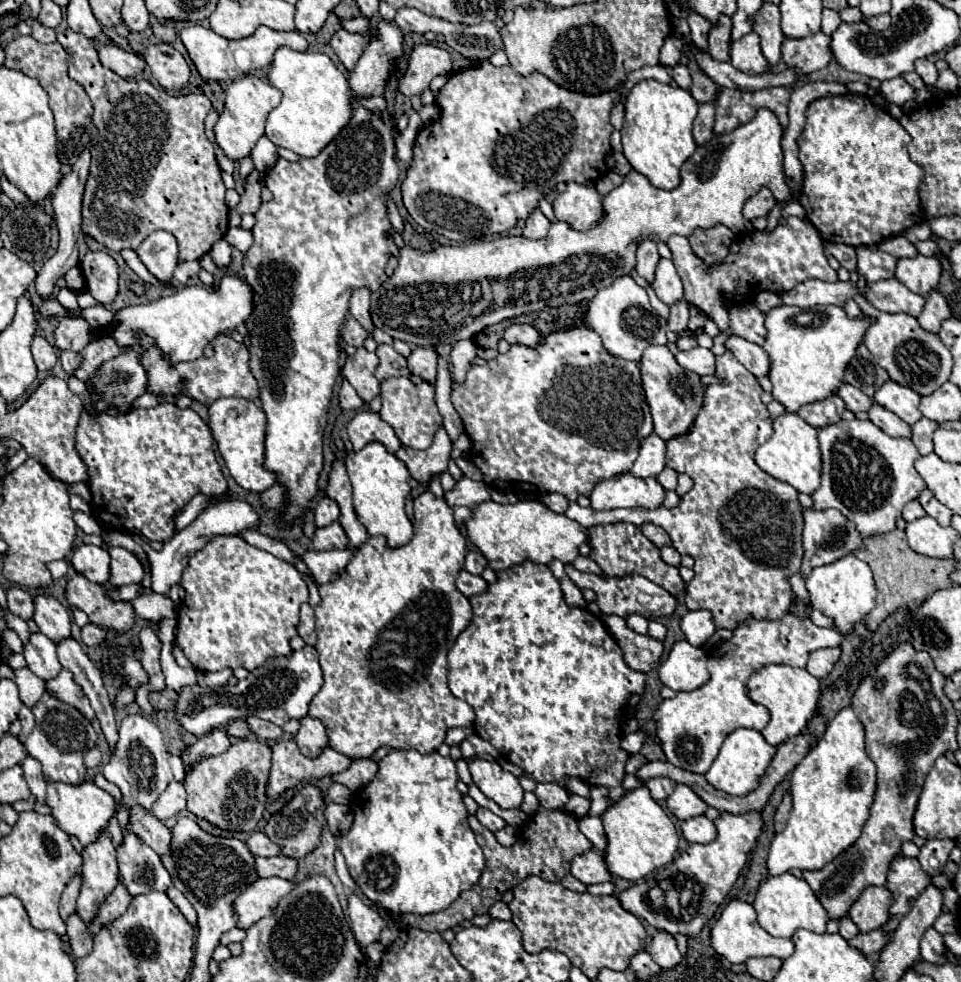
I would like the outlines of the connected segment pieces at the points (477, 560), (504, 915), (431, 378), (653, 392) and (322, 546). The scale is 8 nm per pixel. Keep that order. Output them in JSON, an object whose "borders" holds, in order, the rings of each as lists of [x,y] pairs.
{"borders":[[[[471,551],[465,559],[465,569],[473,575],[481,575],[483,569],[489,565],[489,561],[479,553],[479,551]]],[[[497,901],[497,905],[491,907],[489,915],[491,915],[493,919],[503,919],[503,921],[509,921],[509,919],[511,919],[511,911],[509,911],[507,903],[503,903],[503,901]]],[[[415,347],[409,355],[409,371],[427,383],[435,383],[437,353],[433,347]]],[[[649,345],[649,349],[645,349],[643,353],[639,369],[643,379],[645,399],[653,415],[655,433],[665,441],[669,437],[675,437],[677,433],[685,433],[685,429],[689,429],[689,425],[693,423],[697,409],[701,409],[701,397],[705,393],[699,375],[683,371],[681,365],[677,365],[673,353],[663,345]]],[[[335,521],[327,527],[319,527],[315,529],[313,535],[313,547],[317,551],[329,551],[329,549],[345,549],[347,547],[347,535],[343,531],[343,527]]]]}

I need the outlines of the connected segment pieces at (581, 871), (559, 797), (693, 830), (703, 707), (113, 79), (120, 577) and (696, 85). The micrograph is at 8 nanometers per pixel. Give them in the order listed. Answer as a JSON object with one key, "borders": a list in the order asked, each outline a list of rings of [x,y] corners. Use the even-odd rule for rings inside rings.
{"borders":[[[[589,849],[587,853],[581,853],[571,861],[571,875],[585,885],[605,883],[613,879],[613,875],[605,865],[603,855],[597,853],[595,849]]],[[[539,783],[535,789],[535,795],[537,795],[539,803],[551,811],[563,809],[565,803],[569,801],[569,793],[565,789],[561,789],[559,785],[553,785],[553,783]]],[[[705,815],[683,821],[681,831],[689,843],[711,843],[717,837],[717,827]]],[[[785,613],[781,619],[743,619],[733,637],[725,641],[719,649],[715,649],[707,661],[711,661],[711,679],[693,691],[681,691],[673,699],[665,699],[657,713],[657,737],[663,743],[663,751],[669,763],[675,767],[705,775],[715,761],[723,739],[739,729],[757,729],[761,731],[771,715],[769,709],[751,701],[747,681],[749,677],[767,665],[797,665],[805,667],[807,657],[815,649],[823,647],[839,647],[843,641],[841,633],[825,627],[817,627],[807,617],[797,617],[793,613]]],[[[71,29],[57,31],[57,43],[61,43],[69,55],[69,77],[85,87],[95,109],[89,147],[91,171],[83,197],[83,233],[111,251],[121,251],[127,247],[137,249],[151,231],[163,229],[175,235],[179,243],[179,261],[201,259],[229,229],[229,207],[225,203],[221,169],[215,159],[213,143],[203,129],[203,121],[211,111],[211,101],[203,93],[169,95],[141,77],[117,77],[117,73],[101,65],[93,43]]],[[[109,547],[111,553],[111,585],[123,587],[131,583],[139,583],[143,579],[141,561],[123,547]]],[[[689,65],[689,71],[693,73],[693,85],[691,85],[691,95],[697,103],[711,103],[717,97],[717,85],[713,81],[709,81],[709,77],[705,77],[701,73],[701,69],[697,69],[697,65]]]]}

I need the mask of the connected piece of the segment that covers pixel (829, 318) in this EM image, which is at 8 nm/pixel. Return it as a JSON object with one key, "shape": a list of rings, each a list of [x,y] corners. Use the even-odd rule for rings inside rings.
{"shape":[[[781,305],[777,309],[771,309],[765,315],[765,327],[767,327],[767,341],[763,345],[763,349],[769,353],[771,357],[771,371],[769,371],[769,379],[773,383],[773,397],[783,403],[787,407],[787,411],[799,411],[801,405],[813,403],[813,401],[821,401],[825,397],[831,397],[839,391],[841,383],[843,383],[843,375],[845,369],[849,365],[849,361],[855,357],[857,347],[861,345],[867,327],[873,323],[875,319],[867,317],[867,315],[859,315],[855,319],[847,317],[845,309],[839,305],[817,305],[813,309],[801,309],[801,307],[789,307],[789,305]]]}

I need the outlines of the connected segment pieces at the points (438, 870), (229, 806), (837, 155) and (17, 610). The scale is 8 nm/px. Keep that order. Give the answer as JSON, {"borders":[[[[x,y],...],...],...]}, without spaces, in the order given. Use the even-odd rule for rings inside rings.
{"borders":[[[[393,749],[377,765],[377,775],[353,803],[355,819],[349,833],[337,841],[349,873],[371,901],[395,915],[427,915],[443,911],[461,895],[461,891],[471,889],[485,869],[483,851],[467,823],[469,813],[457,791],[459,777],[455,763],[451,757],[441,757],[437,751],[421,755],[417,749]]],[[[241,739],[225,753],[195,765],[185,775],[187,809],[219,829],[255,831],[265,805],[271,769],[271,747],[257,739]]],[[[833,95],[815,99],[807,107],[807,125],[799,137],[799,159],[803,163],[803,189],[799,203],[805,207],[809,221],[815,225],[823,241],[859,245],[879,245],[881,239],[901,235],[909,227],[923,221],[919,203],[919,183],[923,169],[911,161],[907,145],[909,133],[901,123],[875,105],[867,95]]],[[[11,587],[7,589],[7,603],[9,603],[9,611],[25,621],[33,619],[33,611],[35,611],[35,605],[33,605],[33,597],[29,591],[25,591],[23,587]]]]}

